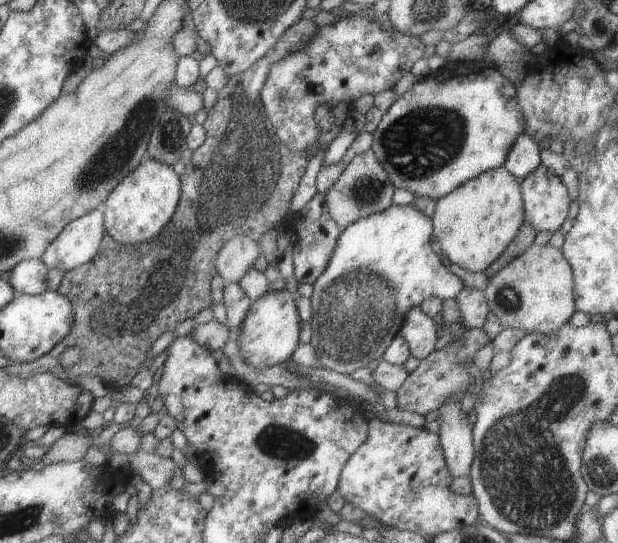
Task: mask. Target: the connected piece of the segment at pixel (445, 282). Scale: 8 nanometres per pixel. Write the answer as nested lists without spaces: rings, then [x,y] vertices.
[[[391,205],[384,211],[369,215],[365,218],[360,218],[358,221],[351,223],[345,227],[336,242],[333,254],[330,256],[329,262],[325,270],[319,275],[319,278],[312,284],[313,294],[310,297],[311,301],[311,339],[309,345],[313,348],[313,354],[319,362],[319,366],[324,369],[350,376],[353,371],[360,368],[365,368],[370,361],[381,359],[384,352],[388,349],[391,341],[397,336],[401,322],[404,320],[405,313],[412,306],[419,306],[425,299],[429,297],[437,297],[439,300],[446,298],[455,298],[459,291],[464,287],[461,279],[457,275],[453,275],[447,267],[444,258],[438,253],[434,247],[432,238],[432,222],[428,217],[422,215],[421,212],[409,205]]]

